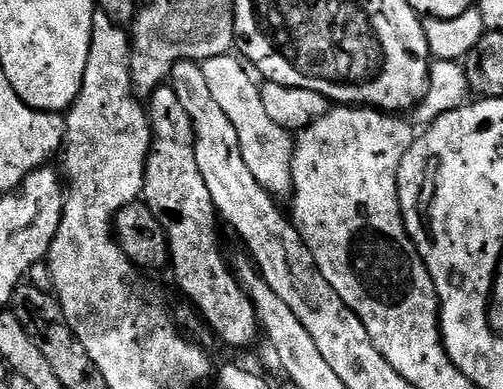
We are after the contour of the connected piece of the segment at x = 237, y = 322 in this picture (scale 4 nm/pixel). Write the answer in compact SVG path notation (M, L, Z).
M162 84L148 95L147 109L151 115L153 127L153 148L149 152L149 159L145 162L145 193L143 201L145 205L153 209L153 213L160 217L169 236L167 247L168 257L173 262L173 274L181 285L181 290L187 297L193 298L195 305L201 309L203 317L209 321L209 326L229 346L249 346L258 341L259 323L257 321L257 309L253 306L249 293L241 286L236 274L233 273L230 263L225 262L221 255L221 242L217 239L217 226L219 227L219 215L211 198L211 192L207 192L207 184L203 176L199 176L199 164L195 164L195 136L191 116L183 112L183 104L179 104L179 96L172 85Z

